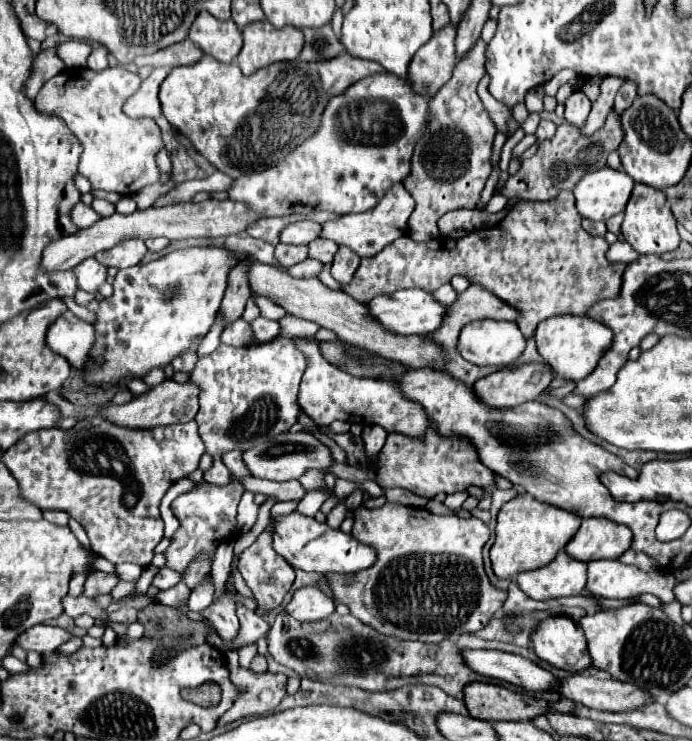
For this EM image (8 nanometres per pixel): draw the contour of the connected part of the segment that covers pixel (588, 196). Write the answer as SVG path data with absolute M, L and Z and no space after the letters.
M600 168L596 172L584 174L584 178L574 186L576 210L588 220L608 220L610 216L624 210L634 180L620 170Z

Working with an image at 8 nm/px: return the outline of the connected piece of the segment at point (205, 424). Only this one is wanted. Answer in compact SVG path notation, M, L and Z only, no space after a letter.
M276 338L262 344L252 344L244 348L234 346L218 346L212 354L200 356L190 380L200 386L200 410L195 416L198 422L198 434L206 446L206 452L212 456L214 464L210 470L204 472L204 480L212 484L224 484L228 482L230 474L222 464L222 454L230 450L248 450L268 438L274 438L282 432L288 432L292 424L296 424L296 416L300 412L300 406L296 402L298 386L302 380L302 374L306 372L306 356L294 346L288 338Z

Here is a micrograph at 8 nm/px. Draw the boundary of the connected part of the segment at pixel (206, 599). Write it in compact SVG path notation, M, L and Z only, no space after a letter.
M206 574L202 578L202 582L192 590L190 594L190 600L188 600L188 608L192 612L202 612L206 606L210 606L214 600L214 582L212 582L212 576Z

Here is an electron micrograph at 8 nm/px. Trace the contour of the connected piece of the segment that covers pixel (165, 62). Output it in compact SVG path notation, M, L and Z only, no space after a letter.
M186 38L184 42L178 42L176 46L168 46L168 50L160 50L156 54L136 58L134 66L136 68L142 68L142 66L152 66L152 68L158 68L158 66L166 66L166 68L190 66L190 64L196 64L202 56L204 56L202 50L192 40Z

